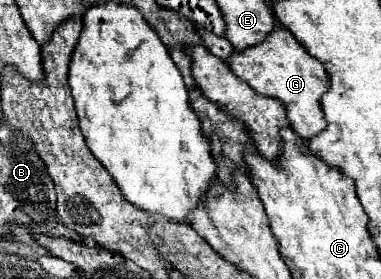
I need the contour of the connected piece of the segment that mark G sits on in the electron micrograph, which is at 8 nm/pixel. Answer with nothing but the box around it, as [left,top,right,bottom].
[226,27,328,139]

